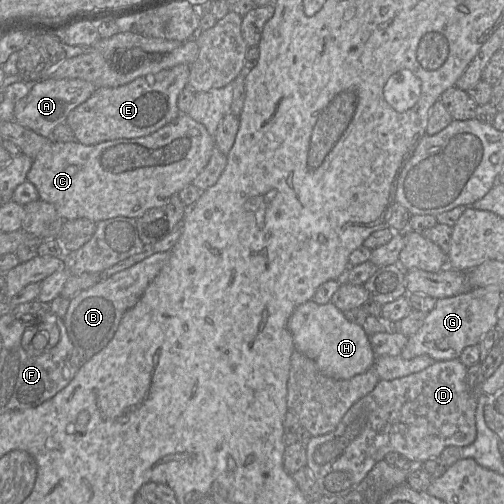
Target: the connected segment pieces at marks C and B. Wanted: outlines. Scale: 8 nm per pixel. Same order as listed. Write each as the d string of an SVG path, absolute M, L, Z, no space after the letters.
M180 114L174 121L166 124L157 131L138 138L119 138L101 142L95 145L83 145L77 141L75 142L56 142L53 141L50 145L43 148L38 155L34 158L31 168L27 173L26 181L31 182L38 190L39 200L52 204L57 210L58 214L63 220L74 220L78 218L86 218L95 223L115 218L118 216L129 218L140 218L147 210L160 206L167 202L167 200L178 193L200 174L206 167L215 147L214 137L210 135L205 126L194 119L188 114Z
M171 251L152 254L135 265L102 279L71 299L63 318L66 330L83 362L100 352L113 338L123 315L140 300L149 284L171 257Z

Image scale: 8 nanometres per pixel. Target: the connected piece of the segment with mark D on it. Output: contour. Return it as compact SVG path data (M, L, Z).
M458 358L435 362L420 372L391 381L380 380L369 394L349 408L333 431L312 436L306 445L306 466L313 472L321 494L345 497L390 452L397 452L413 465L421 466L430 458L439 458L448 446L470 445L476 438L477 394L466 383L467 369Z

